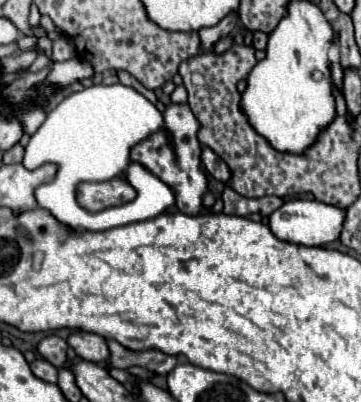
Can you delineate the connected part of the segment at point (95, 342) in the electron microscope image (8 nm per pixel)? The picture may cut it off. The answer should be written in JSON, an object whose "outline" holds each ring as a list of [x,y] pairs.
{"outline":[[[71,333],[67,343],[75,349],[75,353],[85,359],[85,361],[93,361],[93,363],[103,363],[105,357],[109,359],[109,347],[105,343],[105,339],[101,335],[95,333]]]}

